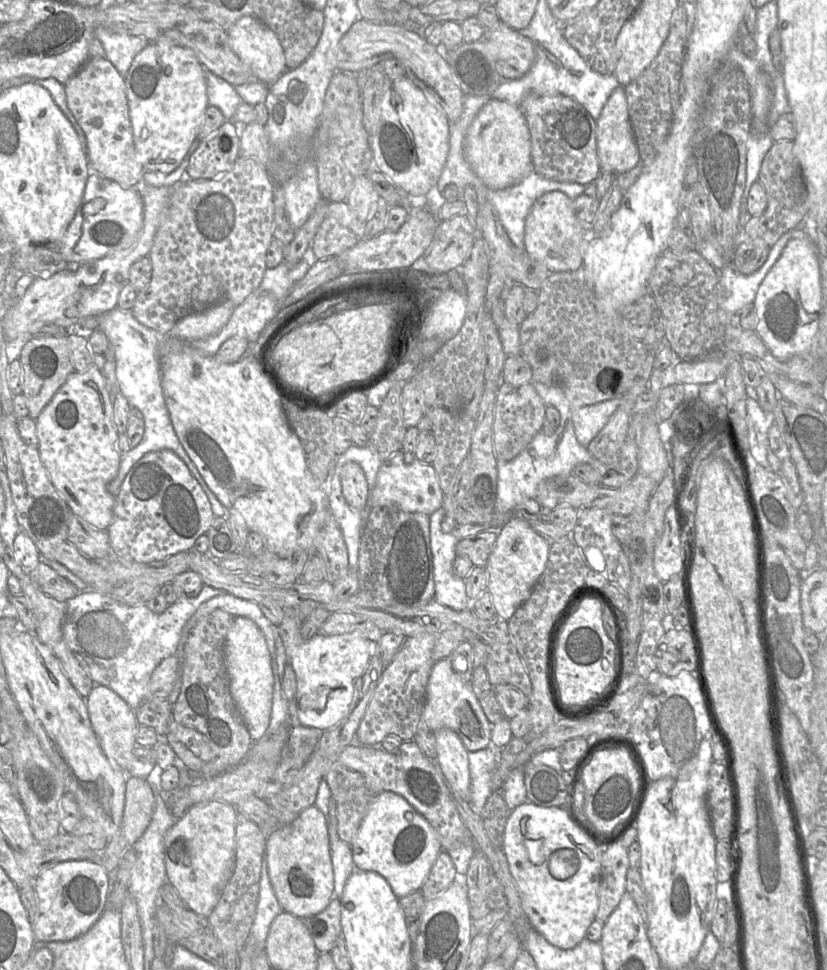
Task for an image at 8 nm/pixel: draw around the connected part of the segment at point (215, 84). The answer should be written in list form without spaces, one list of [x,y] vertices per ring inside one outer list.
[[[205,70],[208,105],[220,110],[225,120],[233,120],[242,100],[234,86],[210,71]]]

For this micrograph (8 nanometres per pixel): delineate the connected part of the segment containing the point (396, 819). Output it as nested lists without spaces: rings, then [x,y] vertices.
[[[392,791],[374,797],[350,847],[355,869],[380,874],[397,898],[421,889],[442,850],[429,822],[404,797]]]

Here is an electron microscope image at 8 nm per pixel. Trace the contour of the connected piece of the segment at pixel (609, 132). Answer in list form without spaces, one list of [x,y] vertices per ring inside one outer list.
[[[622,85],[612,92],[597,120],[597,154],[601,170],[615,175],[633,169],[640,161],[640,153],[630,123],[627,99]]]

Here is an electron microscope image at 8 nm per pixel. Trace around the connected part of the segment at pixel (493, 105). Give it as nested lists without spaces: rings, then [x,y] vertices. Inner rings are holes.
[[[490,100],[467,130],[465,154],[475,174],[490,189],[505,189],[526,177],[533,170],[533,163],[530,133],[520,106]]]

